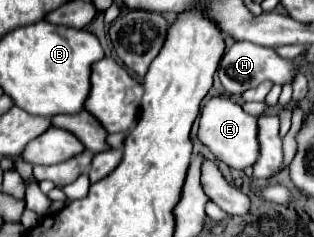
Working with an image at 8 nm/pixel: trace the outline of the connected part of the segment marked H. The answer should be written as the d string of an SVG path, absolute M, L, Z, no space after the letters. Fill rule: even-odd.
M235 41L223 55L221 65L217 69L217 75L225 87L225 91L229 95L241 95L245 89L251 89L255 85L261 83L261 79L269 79L273 83L291 83L293 75L297 73L297 65L289 59L279 57L273 49L269 47L259 47L255 43L247 43L247 41Z

